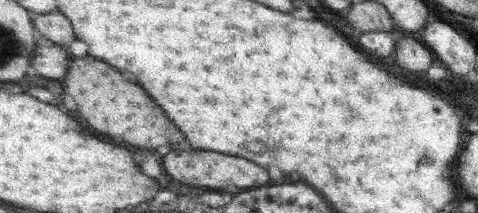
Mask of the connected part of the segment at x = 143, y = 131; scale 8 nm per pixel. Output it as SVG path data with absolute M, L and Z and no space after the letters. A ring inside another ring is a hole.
M91 56L75 57L75 60L69 63L69 70L71 72L67 72L67 78L61 82L63 90L77 104L79 116L95 132L101 132L109 138L121 140L141 150L155 150L157 146L169 146L185 140L185 136L173 126L165 112L145 94L145 90L137 84L123 80L123 76L109 64Z

